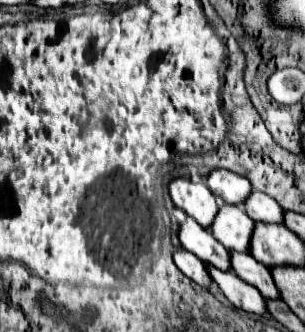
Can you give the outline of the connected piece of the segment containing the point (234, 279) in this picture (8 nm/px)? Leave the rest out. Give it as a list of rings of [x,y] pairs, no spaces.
[[[205,264],[205,268],[207,268],[207,274],[211,274],[211,280],[217,284],[217,288],[223,292],[223,296],[235,308],[245,310],[245,312],[253,312],[253,314],[265,314],[267,312],[265,300],[255,286],[249,286],[231,270],[223,272],[219,268],[213,268],[211,264]]]

